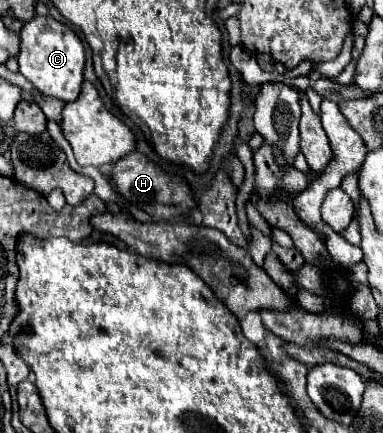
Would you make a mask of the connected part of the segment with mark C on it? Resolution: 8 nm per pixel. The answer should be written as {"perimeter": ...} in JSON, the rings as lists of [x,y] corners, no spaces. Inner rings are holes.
{"perimeter":[[[35,16],[33,20],[25,22],[21,30],[21,52],[17,60],[19,72],[31,80],[41,94],[59,98],[63,102],[77,100],[83,84],[85,48],[81,38],[67,24],[61,24],[51,16]]]}

